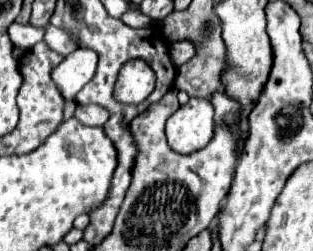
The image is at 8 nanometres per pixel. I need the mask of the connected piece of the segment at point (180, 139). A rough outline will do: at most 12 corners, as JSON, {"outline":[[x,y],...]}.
{"outline":[[191,98],[167,120],[167,142],[179,154],[205,148],[213,106]]}

